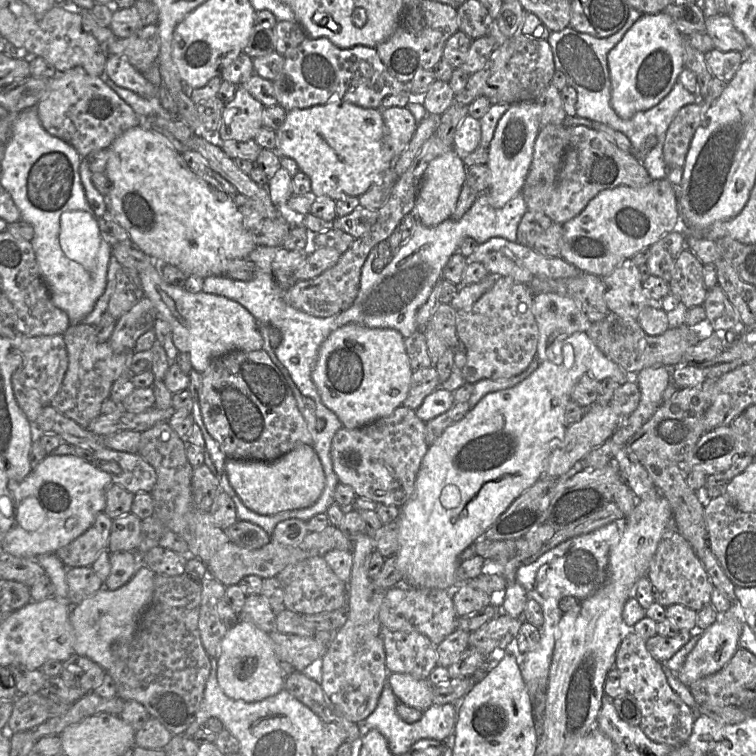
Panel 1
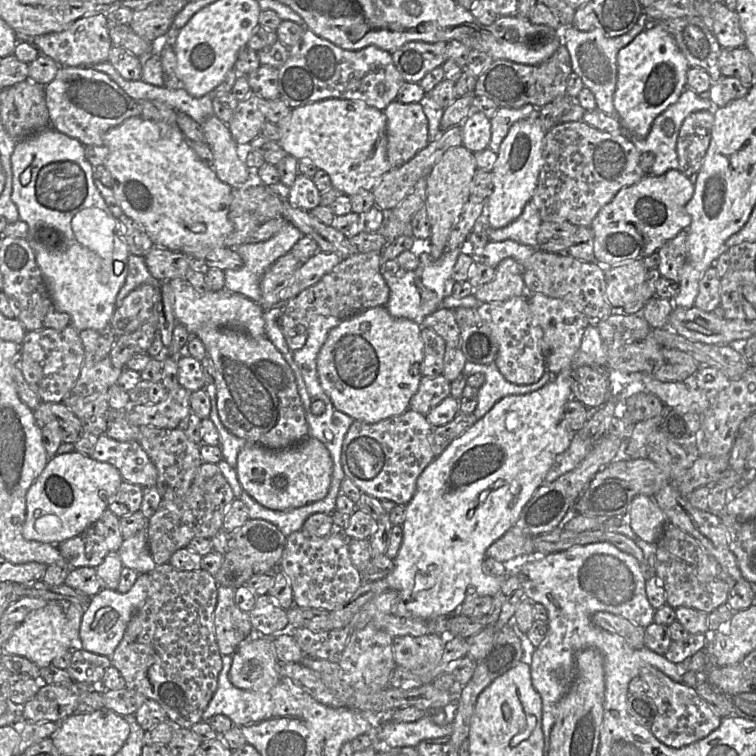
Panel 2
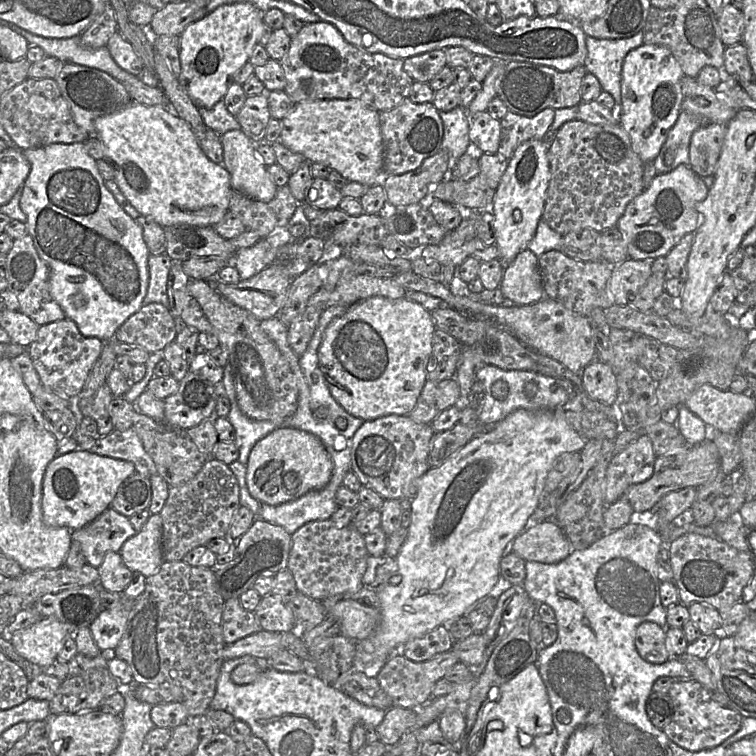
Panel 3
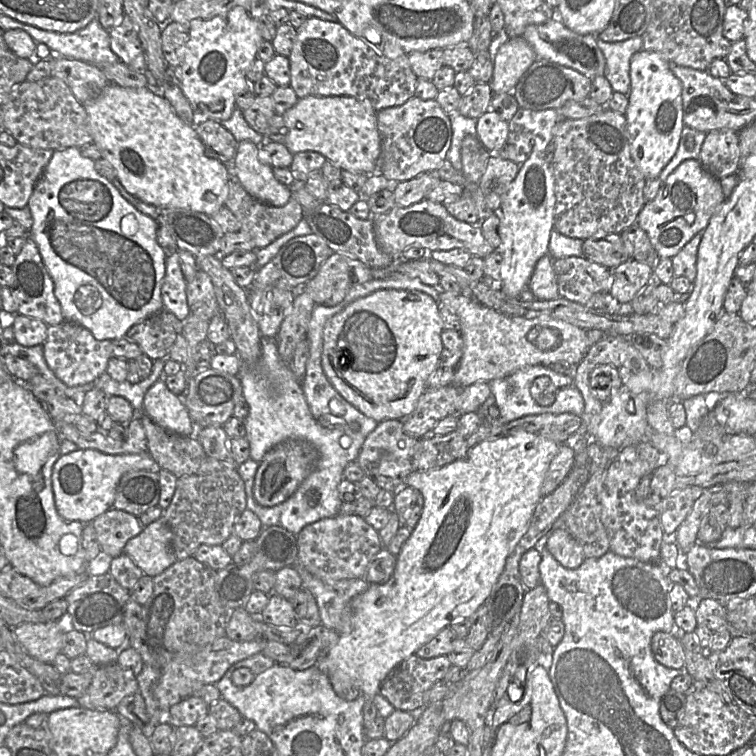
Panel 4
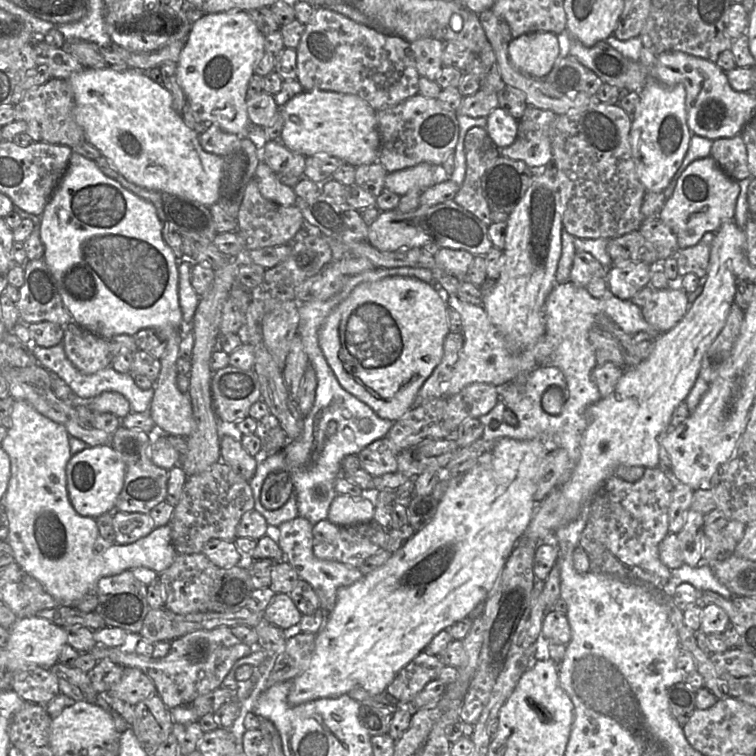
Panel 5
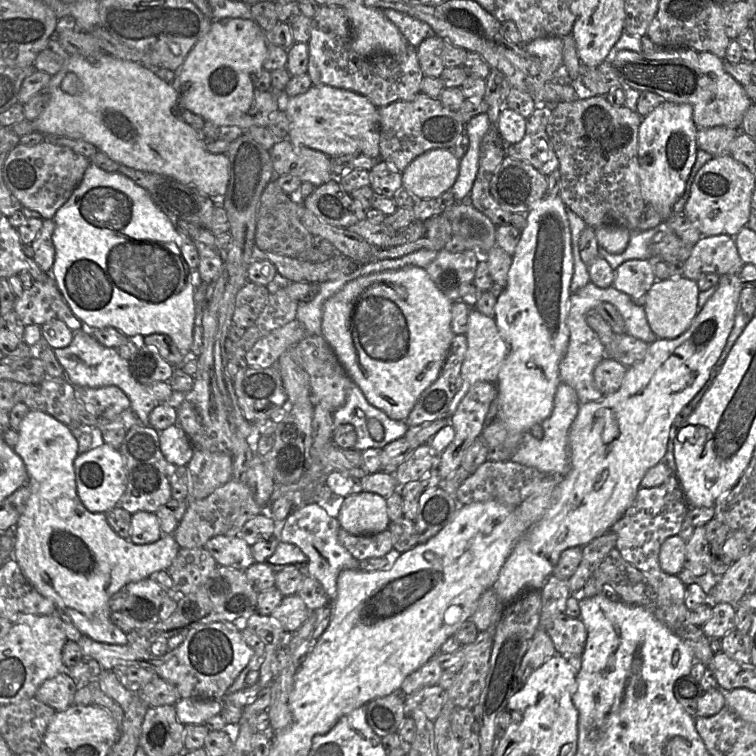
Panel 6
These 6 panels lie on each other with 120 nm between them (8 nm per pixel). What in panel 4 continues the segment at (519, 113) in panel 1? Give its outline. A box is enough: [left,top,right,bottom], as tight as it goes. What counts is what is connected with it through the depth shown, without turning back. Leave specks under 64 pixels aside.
[495,153,555,298]

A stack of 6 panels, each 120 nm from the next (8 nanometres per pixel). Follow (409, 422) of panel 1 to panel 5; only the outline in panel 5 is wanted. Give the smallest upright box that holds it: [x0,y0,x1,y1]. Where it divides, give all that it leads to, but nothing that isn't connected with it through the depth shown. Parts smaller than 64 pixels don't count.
[358,437,399,477]

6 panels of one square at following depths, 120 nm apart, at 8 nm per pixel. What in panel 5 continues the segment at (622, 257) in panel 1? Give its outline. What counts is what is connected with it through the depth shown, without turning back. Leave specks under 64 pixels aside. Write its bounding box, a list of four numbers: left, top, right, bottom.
[658,157,739,249]

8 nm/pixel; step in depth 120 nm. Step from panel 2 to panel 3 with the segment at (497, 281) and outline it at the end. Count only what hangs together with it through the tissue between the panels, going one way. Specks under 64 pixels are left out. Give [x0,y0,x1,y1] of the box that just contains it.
[499,249,546,306]

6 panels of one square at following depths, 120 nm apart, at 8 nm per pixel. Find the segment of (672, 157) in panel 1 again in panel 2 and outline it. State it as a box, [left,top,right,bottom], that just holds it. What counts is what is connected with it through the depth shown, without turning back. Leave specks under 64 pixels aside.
[676,111,713,182]

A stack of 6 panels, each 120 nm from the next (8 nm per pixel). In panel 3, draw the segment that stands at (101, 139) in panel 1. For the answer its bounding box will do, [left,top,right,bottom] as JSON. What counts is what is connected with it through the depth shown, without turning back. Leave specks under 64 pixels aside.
[55,63,132,136]

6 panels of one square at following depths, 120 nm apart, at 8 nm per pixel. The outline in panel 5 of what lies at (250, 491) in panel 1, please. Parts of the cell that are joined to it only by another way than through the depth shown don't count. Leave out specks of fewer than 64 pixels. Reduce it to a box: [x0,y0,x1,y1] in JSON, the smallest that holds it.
[260,471,294,510]

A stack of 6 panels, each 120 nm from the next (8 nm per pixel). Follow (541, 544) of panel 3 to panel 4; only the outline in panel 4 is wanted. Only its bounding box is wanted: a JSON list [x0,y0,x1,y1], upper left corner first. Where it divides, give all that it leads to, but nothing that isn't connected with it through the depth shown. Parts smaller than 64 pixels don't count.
[545,530,586,569]

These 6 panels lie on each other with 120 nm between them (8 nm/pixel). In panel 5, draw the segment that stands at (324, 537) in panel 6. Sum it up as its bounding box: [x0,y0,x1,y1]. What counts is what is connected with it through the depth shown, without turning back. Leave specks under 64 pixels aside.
[274,516,364,615]

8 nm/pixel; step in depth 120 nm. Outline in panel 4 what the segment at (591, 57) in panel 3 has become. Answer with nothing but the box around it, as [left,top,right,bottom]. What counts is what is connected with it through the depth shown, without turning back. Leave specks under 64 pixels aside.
[597,37,643,95]

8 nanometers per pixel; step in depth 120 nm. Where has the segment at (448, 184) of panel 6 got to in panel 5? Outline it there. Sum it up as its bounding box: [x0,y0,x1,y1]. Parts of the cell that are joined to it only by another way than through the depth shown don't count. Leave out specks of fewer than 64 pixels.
[385,163,448,195]

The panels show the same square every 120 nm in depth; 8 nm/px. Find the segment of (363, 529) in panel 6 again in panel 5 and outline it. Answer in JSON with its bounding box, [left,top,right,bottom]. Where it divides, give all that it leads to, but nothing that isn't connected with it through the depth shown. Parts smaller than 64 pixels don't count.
[328,494,376,526]

